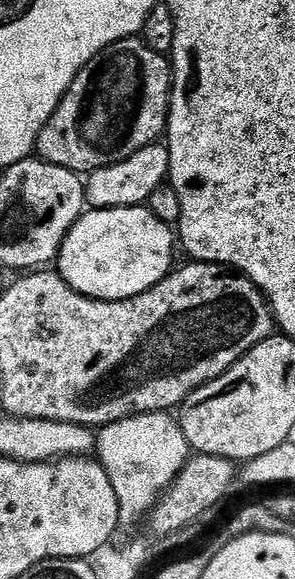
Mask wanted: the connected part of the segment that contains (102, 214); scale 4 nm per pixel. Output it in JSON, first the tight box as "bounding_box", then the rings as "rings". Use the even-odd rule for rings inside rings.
{"bounding_box":[55,206,179,299],"rings":[[[148,206],[89,209],[79,217],[79,221],[75,221],[75,225],[67,233],[55,260],[55,270],[80,295],[92,299],[130,299],[159,285],[159,281],[169,276],[175,267],[173,254],[176,251],[179,251],[179,247],[175,242],[174,228],[159,221],[159,217],[149,212]]]}

